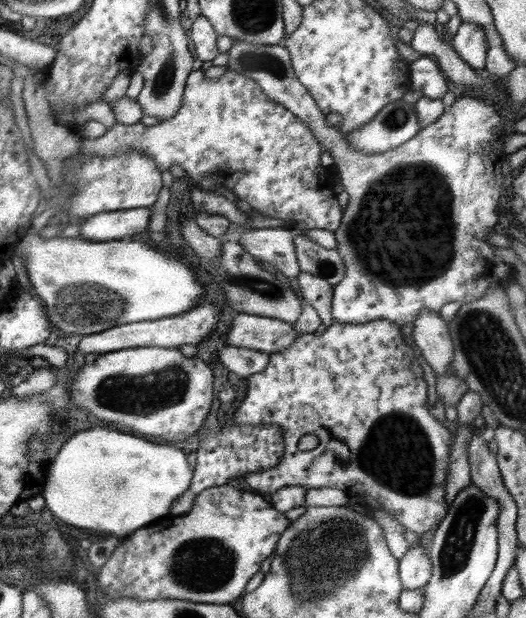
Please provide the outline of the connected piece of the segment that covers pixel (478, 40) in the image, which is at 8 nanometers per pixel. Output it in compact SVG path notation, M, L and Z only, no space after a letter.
M461 22L451 43L459 57L469 67L475 70L483 69L486 66L488 43L485 38L485 30L480 25Z

